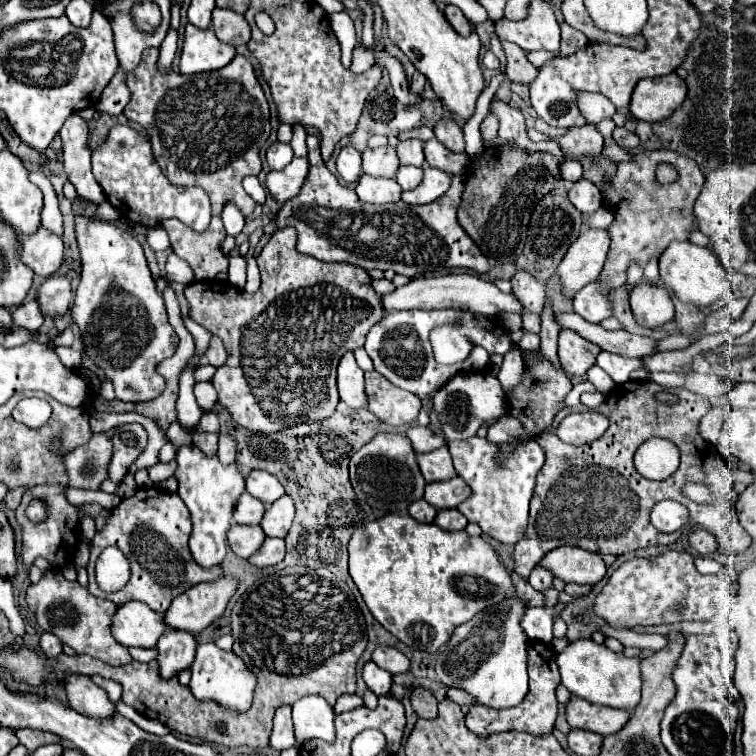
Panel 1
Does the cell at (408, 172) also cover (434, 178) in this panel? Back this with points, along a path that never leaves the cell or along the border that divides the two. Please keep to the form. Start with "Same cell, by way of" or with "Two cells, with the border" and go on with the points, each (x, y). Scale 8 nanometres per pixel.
Two cells, with the border (402, 192), (412, 191), (421, 184), (421, 181), (424, 177), (424, 169), (422, 167)

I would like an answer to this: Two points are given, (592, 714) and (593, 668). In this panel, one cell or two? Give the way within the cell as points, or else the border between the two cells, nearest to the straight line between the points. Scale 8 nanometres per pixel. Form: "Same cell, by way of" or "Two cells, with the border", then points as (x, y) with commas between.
Two cells, with the border (572, 696), (585, 699), (585, 701), (588, 701), (589, 703), (632, 711)

